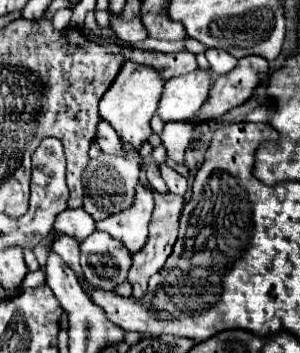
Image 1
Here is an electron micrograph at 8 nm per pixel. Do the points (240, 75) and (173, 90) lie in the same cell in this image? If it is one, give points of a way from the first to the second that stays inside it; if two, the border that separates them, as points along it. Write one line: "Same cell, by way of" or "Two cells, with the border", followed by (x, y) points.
Two cells, with the border (189, 120), (195, 114), (199, 113), (199, 110), (202, 108), (202, 105), (207, 101), (213, 79)

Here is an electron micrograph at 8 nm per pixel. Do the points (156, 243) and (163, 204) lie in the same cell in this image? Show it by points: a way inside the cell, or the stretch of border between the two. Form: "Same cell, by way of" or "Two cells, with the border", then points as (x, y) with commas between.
Same cell, by way of (161, 241)

